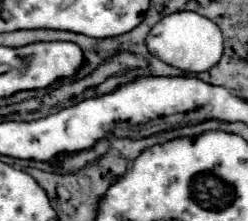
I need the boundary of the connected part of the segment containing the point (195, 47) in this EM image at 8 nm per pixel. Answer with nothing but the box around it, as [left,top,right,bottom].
[147,19,223,73]

